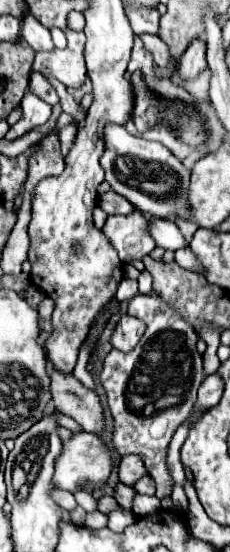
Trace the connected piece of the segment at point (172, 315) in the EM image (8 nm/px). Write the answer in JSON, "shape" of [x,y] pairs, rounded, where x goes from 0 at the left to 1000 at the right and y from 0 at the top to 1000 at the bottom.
{"shape":[[[678,531],[652,534],[591,534],[565,553],[557,553],[557,571],[600,574],[635,585],[635,603],[617,607],[609,621],[591,625],[583,636],[565,639],[470,639],[452,650],[452,665],[443,665],[443,701],[461,705],[470,716],[470,734],[496,755],[496,813],[522,824],[609,824],[635,839],[635,850],[652,857],[652,864],[670,868],[678,891],[674,899],[713,904],[748,893],[748,861],[730,853],[722,842],[722,824],[730,824],[730,803],[757,788],[757,781],[774,777],[774,770],[791,770],[817,752],[835,748],[843,734],[852,734],[852,708],[870,701],[870,694],[887,690],[887,665],[878,665],[878,643],[852,636],[852,600],[835,600],[835,592],[817,592],[817,585],[791,585],[783,571],[765,571],[765,563],[748,563],[748,556],[730,556],[730,549],[704,549],[704,542]]]}

